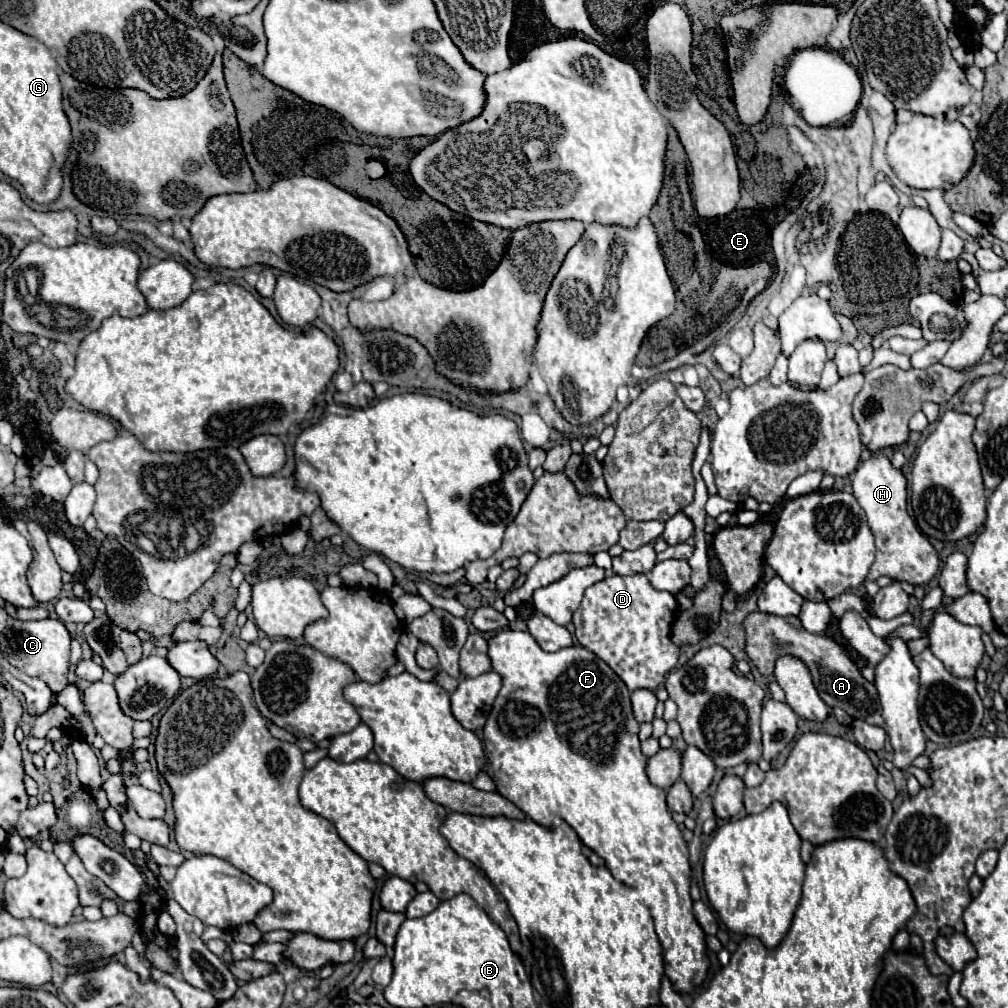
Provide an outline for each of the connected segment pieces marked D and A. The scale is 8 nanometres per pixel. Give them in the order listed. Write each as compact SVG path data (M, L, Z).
M615 574L585 590L583 602L573 616L575 636L581 646L605 660L631 692L637 688L655 690L679 660L679 646L669 636L677 612L677 598L655 590L645 574Z
M763 612L747 614L743 620L743 630L745 630L745 652L763 676L773 674L777 658L787 654L795 656L809 668L813 684L829 708L841 708L857 720L865 720L873 726L883 726L881 704L875 686L861 676L859 668L849 660L849 656L841 650L841 646L835 640L807 632L797 616L781 618Z

